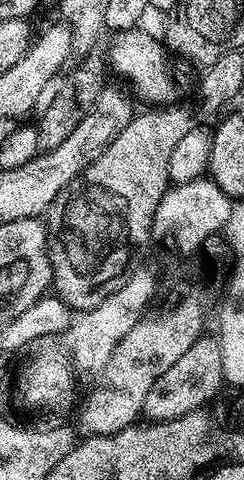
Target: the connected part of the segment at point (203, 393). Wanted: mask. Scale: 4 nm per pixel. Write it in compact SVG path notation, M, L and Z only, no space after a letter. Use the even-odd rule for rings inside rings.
M210 335L201 336L197 343L193 343L193 347L189 347L189 351L185 351L185 355L181 355L181 359L177 359L177 363L173 363L173 367L169 367L169 371L165 371L165 375L161 375L161 379L153 383L153 387L149 387L142 416L148 422L154 423L177 419L186 413L202 410L210 406L224 385L221 347L218 340Z

